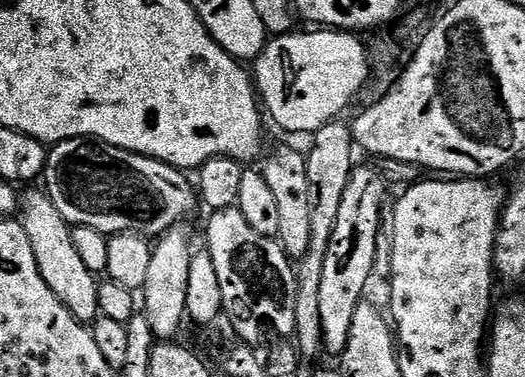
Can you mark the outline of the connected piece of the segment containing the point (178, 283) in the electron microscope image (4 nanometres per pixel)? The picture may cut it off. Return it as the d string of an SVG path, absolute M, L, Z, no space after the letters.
M182 225L173 226L159 235L151 252L149 273L145 275L145 284L141 291L142 309L149 320L149 328L153 328L156 339L159 340L174 339L174 334L182 328L183 322L185 323L193 245L191 246L191 238L183 229Z

